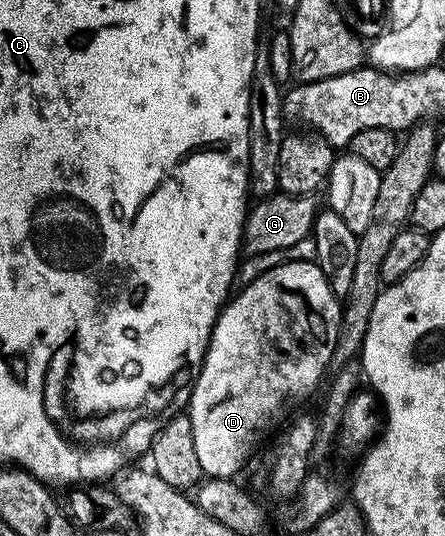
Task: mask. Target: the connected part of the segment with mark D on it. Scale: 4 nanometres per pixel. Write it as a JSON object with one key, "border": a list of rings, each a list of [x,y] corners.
{"border":[[[314,261],[308,263],[284,262],[278,267],[268,269],[268,273],[256,277],[256,281],[245,284],[241,290],[242,292],[239,295],[237,292],[227,302],[218,314],[217,321],[214,322],[214,328],[210,334],[210,343],[206,346],[206,355],[202,358],[202,365],[196,372],[198,380],[195,381],[194,392],[190,395],[188,414],[192,421],[192,441],[196,441],[196,458],[200,460],[200,469],[203,476],[211,479],[234,479],[237,476],[237,471],[245,465],[246,458],[253,453],[254,446],[289,413],[290,407],[296,406],[305,395],[310,395],[317,389],[322,375],[327,374],[329,358],[332,357],[333,346],[336,345],[337,329],[341,323],[340,299],[329,288],[324,273],[321,272]]]}

